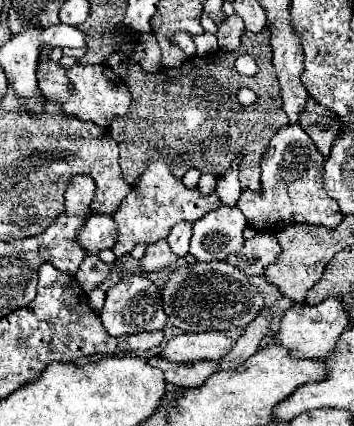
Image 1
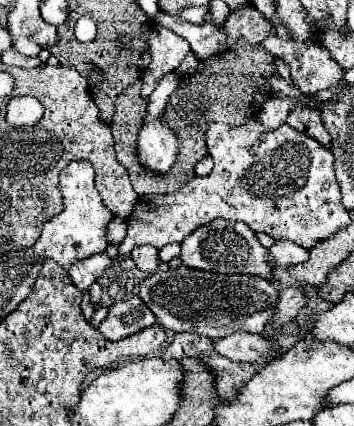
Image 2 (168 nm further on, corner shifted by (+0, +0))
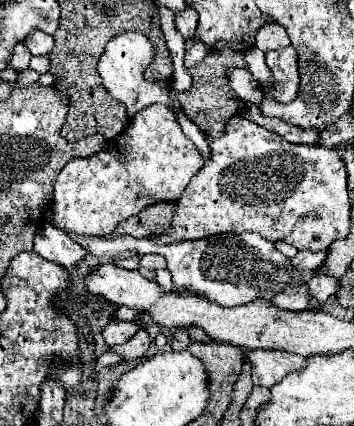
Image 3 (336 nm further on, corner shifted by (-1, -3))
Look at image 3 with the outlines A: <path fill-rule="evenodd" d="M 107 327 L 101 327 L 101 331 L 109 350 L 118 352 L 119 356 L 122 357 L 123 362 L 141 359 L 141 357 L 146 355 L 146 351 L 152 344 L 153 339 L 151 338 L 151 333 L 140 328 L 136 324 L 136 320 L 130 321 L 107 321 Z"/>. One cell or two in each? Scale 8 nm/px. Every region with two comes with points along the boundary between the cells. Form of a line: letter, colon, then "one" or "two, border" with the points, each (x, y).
A: two, border (140, 328), (126, 341), (116, 344), (109, 349)

